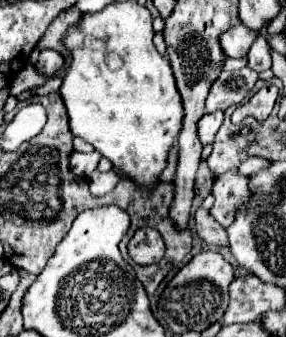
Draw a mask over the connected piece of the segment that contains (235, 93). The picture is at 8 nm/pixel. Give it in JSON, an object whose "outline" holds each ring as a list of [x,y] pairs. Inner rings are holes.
{"outline":[[[248,66],[234,72],[224,70],[210,88],[210,94],[206,98],[206,112],[226,110],[228,106],[240,104],[254,88],[256,80],[258,80],[258,74]]]}

